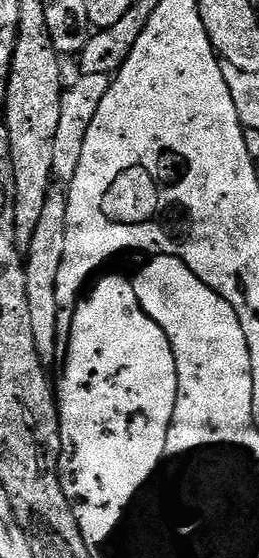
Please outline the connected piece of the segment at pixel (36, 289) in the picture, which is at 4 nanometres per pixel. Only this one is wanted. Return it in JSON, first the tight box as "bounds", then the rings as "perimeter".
{"bounds":[24,188,67,363],"perimeter":[[[64,188],[49,190],[47,204],[43,207],[43,219],[35,227],[33,238],[27,243],[27,256],[24,258],[25,278],[27,279],[27,308],[31,311],[31,332],[35,334],[35,347],[41,360],[52,363],[57,357],[57,332],[60,331],[63,310],[55,299],[55,289],[59,279],[59,267],[63,263],[67,243],[67,193]]]}

